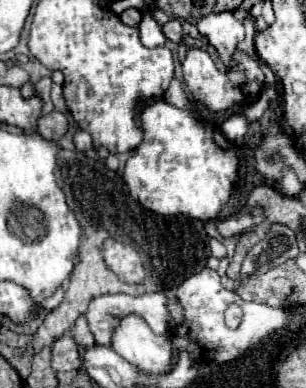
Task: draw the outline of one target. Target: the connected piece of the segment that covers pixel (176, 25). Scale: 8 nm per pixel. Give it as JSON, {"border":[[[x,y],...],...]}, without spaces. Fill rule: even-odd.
{"border":[[[171,18],[165,26],[163,26],[163,34],[165,38],[169,38],[171,42],[179,44],[183,39],[183,29],[179,18]]]}

